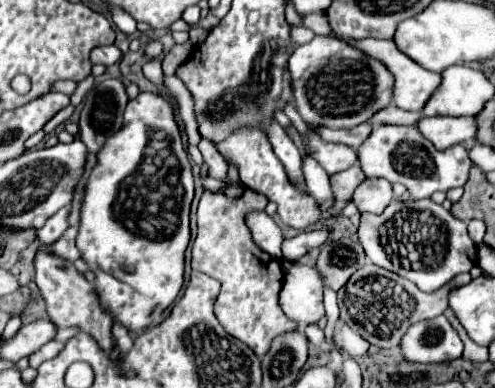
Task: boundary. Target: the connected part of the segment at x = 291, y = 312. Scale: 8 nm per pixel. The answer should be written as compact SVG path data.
M293 263L285 275L279 299L285 315L299 325L317 323L323 315L323 279L315 267Z

